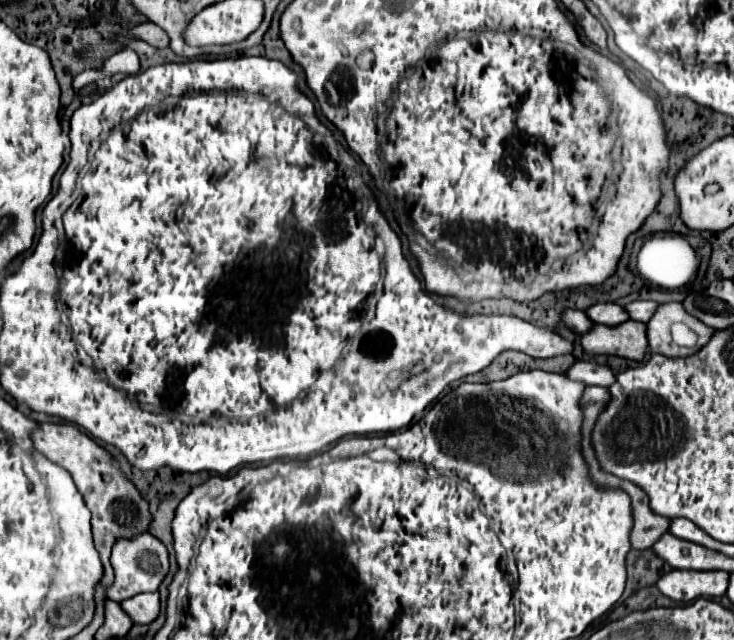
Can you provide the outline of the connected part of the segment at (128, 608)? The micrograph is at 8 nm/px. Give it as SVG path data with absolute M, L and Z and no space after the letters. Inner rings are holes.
M158 592L136 594L128 600L122 600L120 606L134 624L150 624L160 612L160 596Z

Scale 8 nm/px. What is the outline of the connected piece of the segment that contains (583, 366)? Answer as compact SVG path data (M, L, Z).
M578 360L566 372L570 380L584 382L586 386L610 386L614 382L614 372L608 366L600 366L596 362Z

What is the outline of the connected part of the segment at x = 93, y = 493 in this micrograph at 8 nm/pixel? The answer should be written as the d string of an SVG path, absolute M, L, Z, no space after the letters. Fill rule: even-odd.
M40 422L38 428L32 432L32 444L34 450L44 454L54 464L68 470L76 482L76 488L84 496L84 502L88 510L92 512L92 534L94 534L94 546L100 554L102 566L104 566L104 580L100 586L108 586L114 578L112 566L110 566L110 550L112 544L118 538L130 538L138 532L146 532L150 524L150 512L148 504L142 500L138 490L132 482L124 478L124 474L112 466L110 456L104 448L100 448L94 440L90 440L86 434L82 434L72 424L54 424L54 422Z

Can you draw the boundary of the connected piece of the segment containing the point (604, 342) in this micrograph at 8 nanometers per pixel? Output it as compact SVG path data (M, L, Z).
M626 320L618 326L594 324L580 336L580 346L590 356L612 354L628 360L642 360L648 348L646 324L634 320Z

